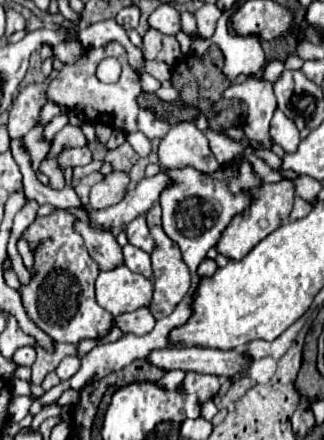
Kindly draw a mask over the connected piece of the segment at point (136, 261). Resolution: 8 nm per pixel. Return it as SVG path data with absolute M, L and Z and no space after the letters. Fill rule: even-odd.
M127 244L123 248L123 256L125 256L125 266L137 274L143 274L147 278L151 278L151 258L147 252Z

